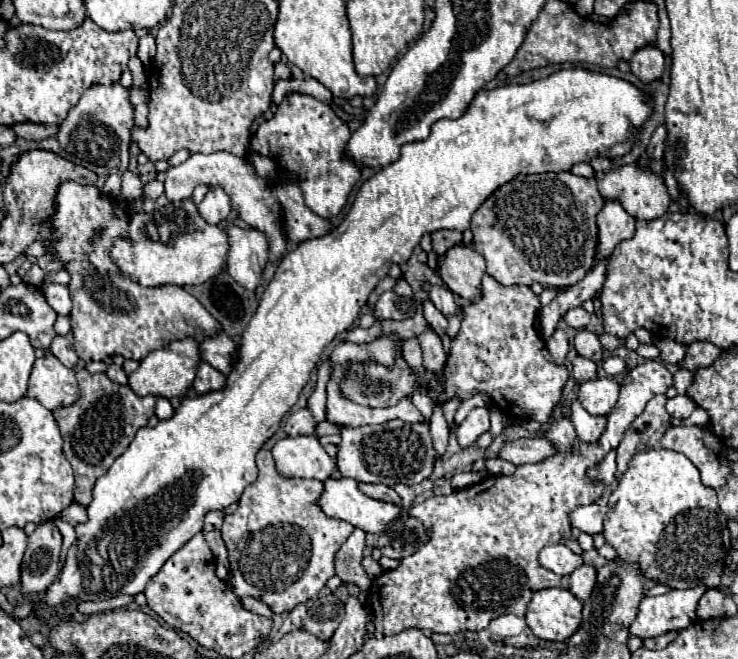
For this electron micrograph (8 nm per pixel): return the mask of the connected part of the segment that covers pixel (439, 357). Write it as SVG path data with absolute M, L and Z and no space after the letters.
M427 329L425 333L419 335L419 343L421 343L421 349L423 349L423 365L429 373L433 375L441 375L443 373L443 367L447 363L447 355L441 347L441 339L431 331Z

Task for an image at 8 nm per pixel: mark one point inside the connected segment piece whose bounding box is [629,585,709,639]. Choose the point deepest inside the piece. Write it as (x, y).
(673, 611)

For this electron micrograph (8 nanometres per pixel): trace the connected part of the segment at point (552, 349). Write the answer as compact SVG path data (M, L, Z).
M557 329L553 333L553 337L547 341L547 349L551 353L551 361L555 365L563 365L565 363L565 355L567 355L567 349L569 349L569 343L567 343L567 333L563 329Z

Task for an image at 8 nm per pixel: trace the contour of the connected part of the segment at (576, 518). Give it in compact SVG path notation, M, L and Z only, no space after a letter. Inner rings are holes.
M591 503L591 505L583 505L577 507L571 513L571 525L577 527L583 533L589 535L599 535L603 533L603 519L607 515L607 507L599 505L599 503Z

